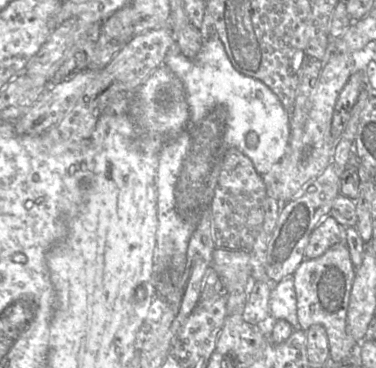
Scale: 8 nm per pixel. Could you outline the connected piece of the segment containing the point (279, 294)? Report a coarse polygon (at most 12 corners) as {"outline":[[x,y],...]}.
{"outline":[[293,276],[271,285],[274,319],[301,329]]}

